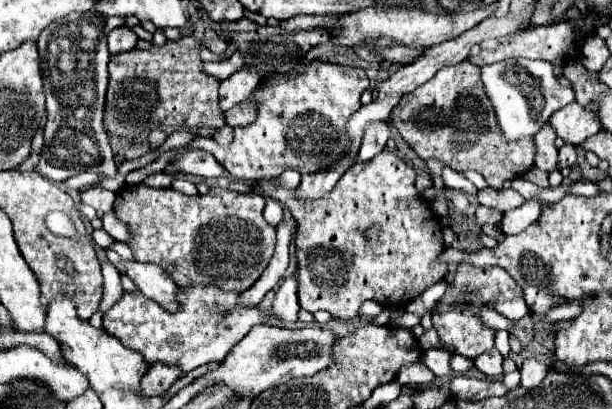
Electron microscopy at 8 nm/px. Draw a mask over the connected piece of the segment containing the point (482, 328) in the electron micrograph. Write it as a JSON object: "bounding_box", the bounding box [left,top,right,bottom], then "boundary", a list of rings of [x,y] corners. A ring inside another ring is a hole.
{"bounding_box":[432,264,522,358],"boundary":[[[460,264],[458,272],[454,274],[452,288],[448,288],[446,296],[436,304],[432,312],[432,322],[438,332],[438,338],[446,348],[452,348],[456,354],[462,354],[466,358],[472,358],[488,352],[494,346],[494,330],[488,328],[478,320],[478,312],[482,306],[486,306],[492,300],[504,302],[514,300],[522,296],[522,288],[510,278],[510,274],[498,266],[486,266],[486,268],[470,268],[468,264]]]}

